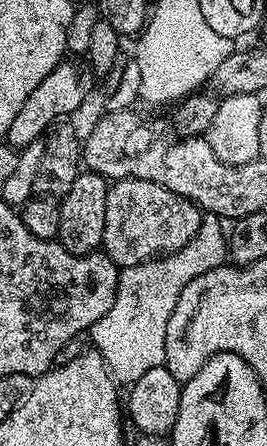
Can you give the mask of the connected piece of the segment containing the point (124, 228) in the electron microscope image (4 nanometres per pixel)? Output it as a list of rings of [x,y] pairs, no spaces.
[[[135,177],[114,180],[109,186],[107,210],[103,214],[101,248],[118,269],[130,268],[162,254],[178,252],[197,233],[202,219],[202,213],[192,201],[181,199],[153,181]]]

